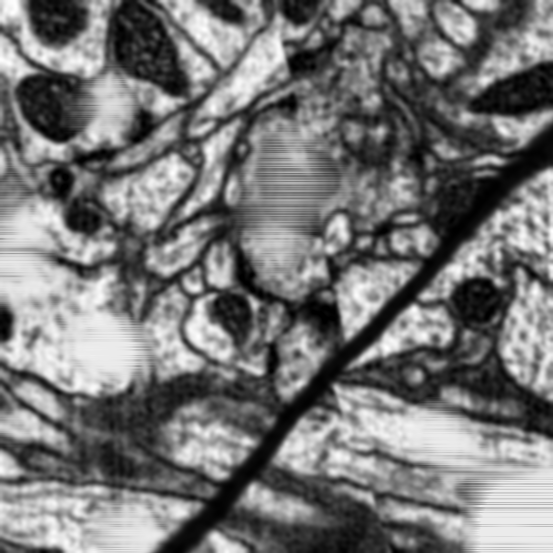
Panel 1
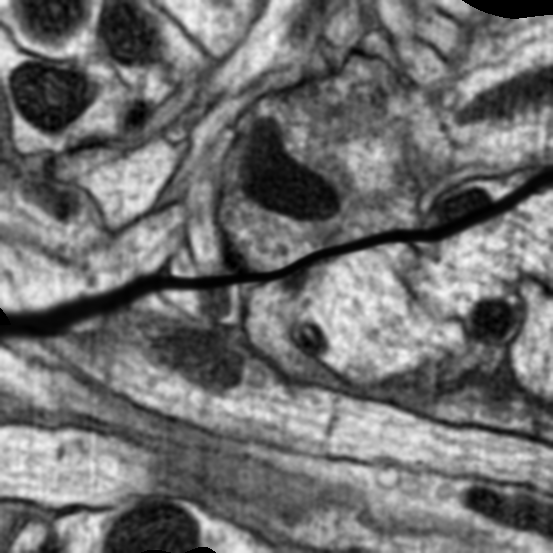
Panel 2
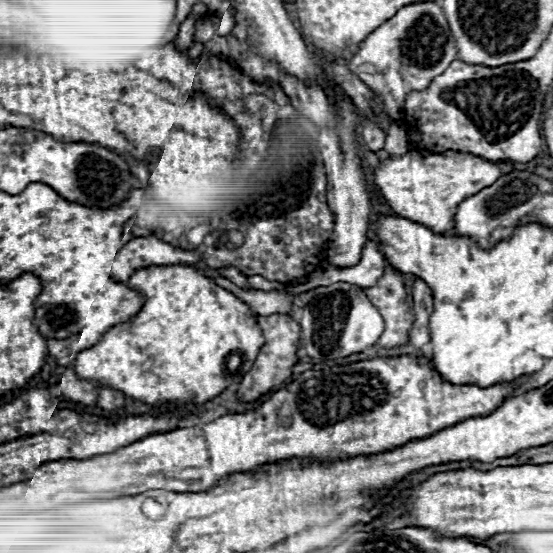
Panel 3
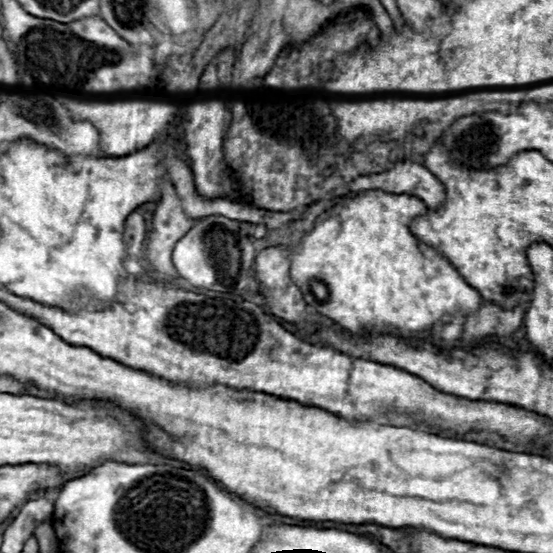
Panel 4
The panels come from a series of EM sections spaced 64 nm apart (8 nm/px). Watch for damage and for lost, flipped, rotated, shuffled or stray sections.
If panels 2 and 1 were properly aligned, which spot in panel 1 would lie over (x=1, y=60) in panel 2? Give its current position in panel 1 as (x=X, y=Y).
(x=7, y=72)

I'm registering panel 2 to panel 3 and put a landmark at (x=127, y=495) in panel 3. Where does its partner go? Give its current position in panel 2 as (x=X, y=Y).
(x=413, y=463)

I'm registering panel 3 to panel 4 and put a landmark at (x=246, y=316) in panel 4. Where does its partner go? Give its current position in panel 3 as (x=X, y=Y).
(x=309, y=383)

